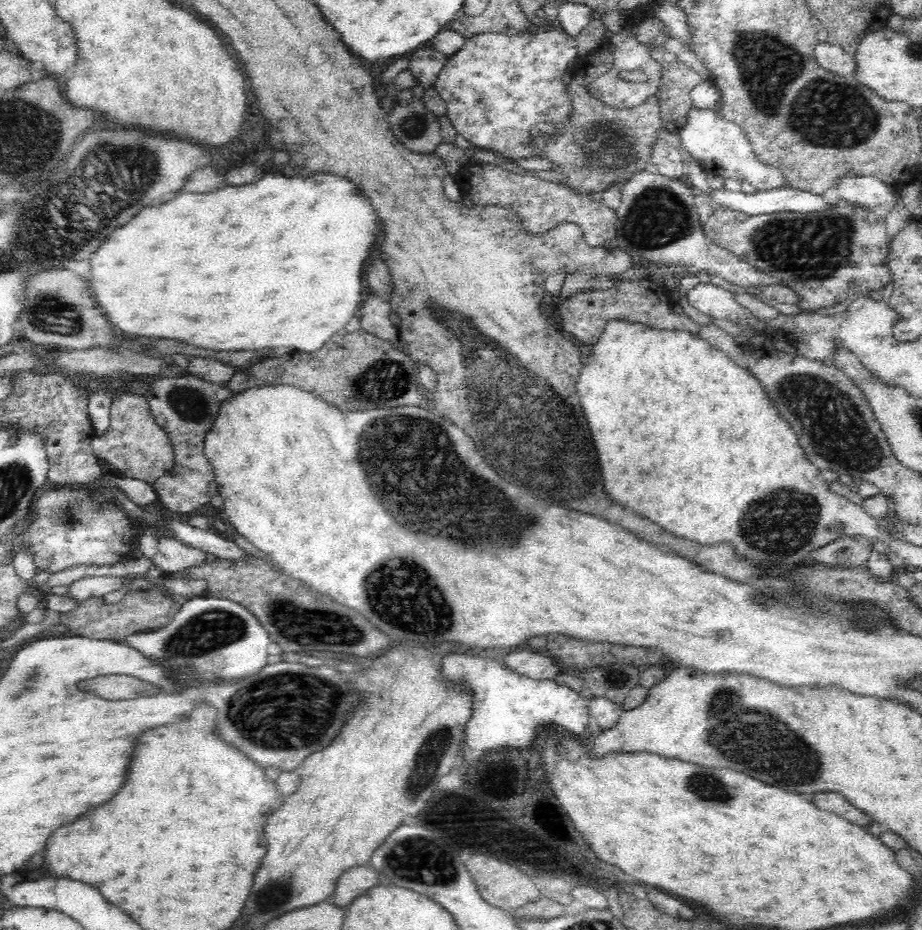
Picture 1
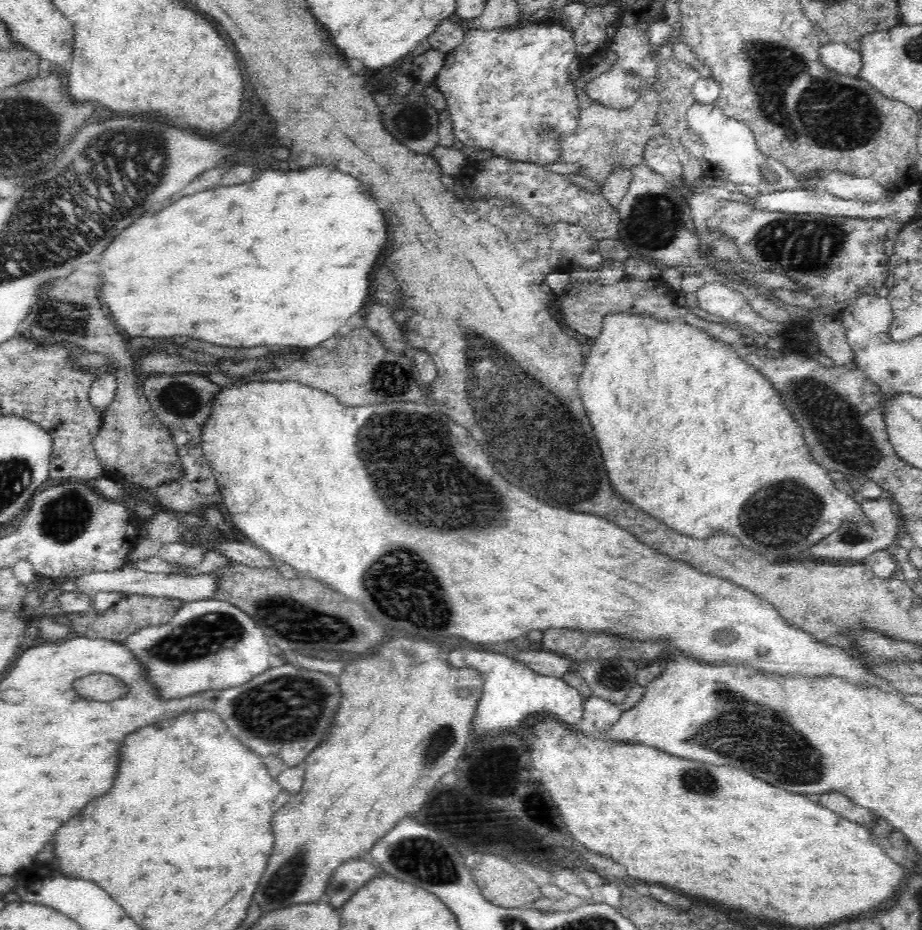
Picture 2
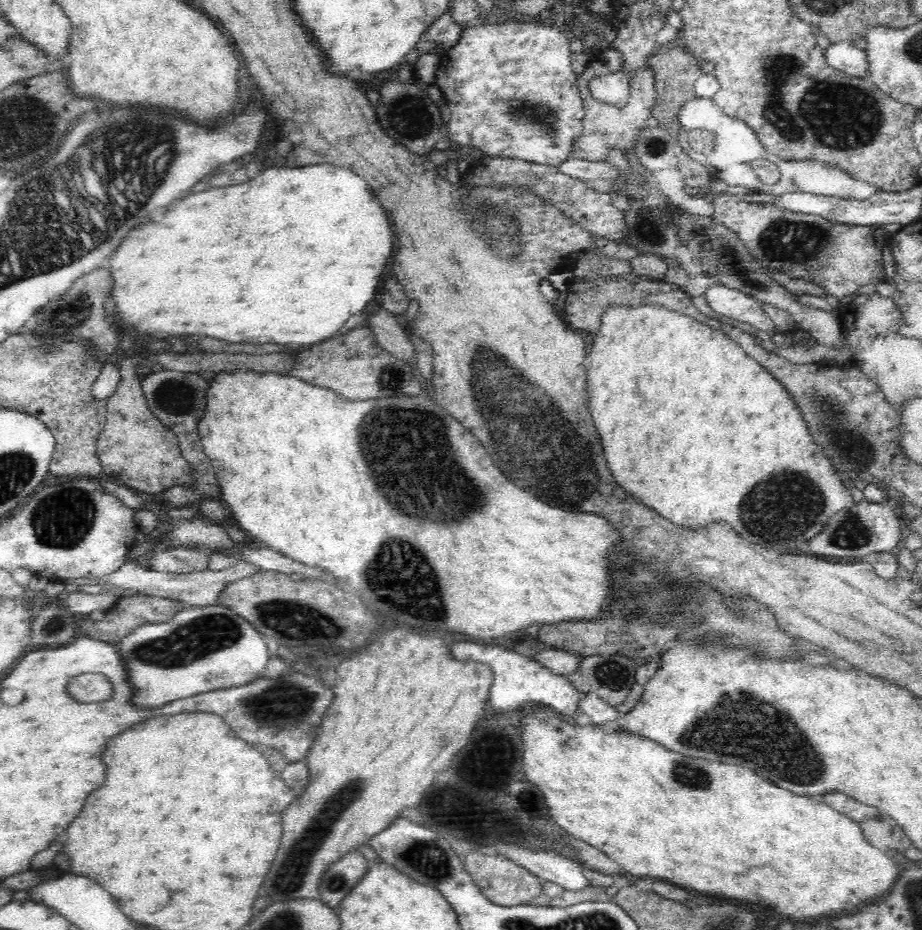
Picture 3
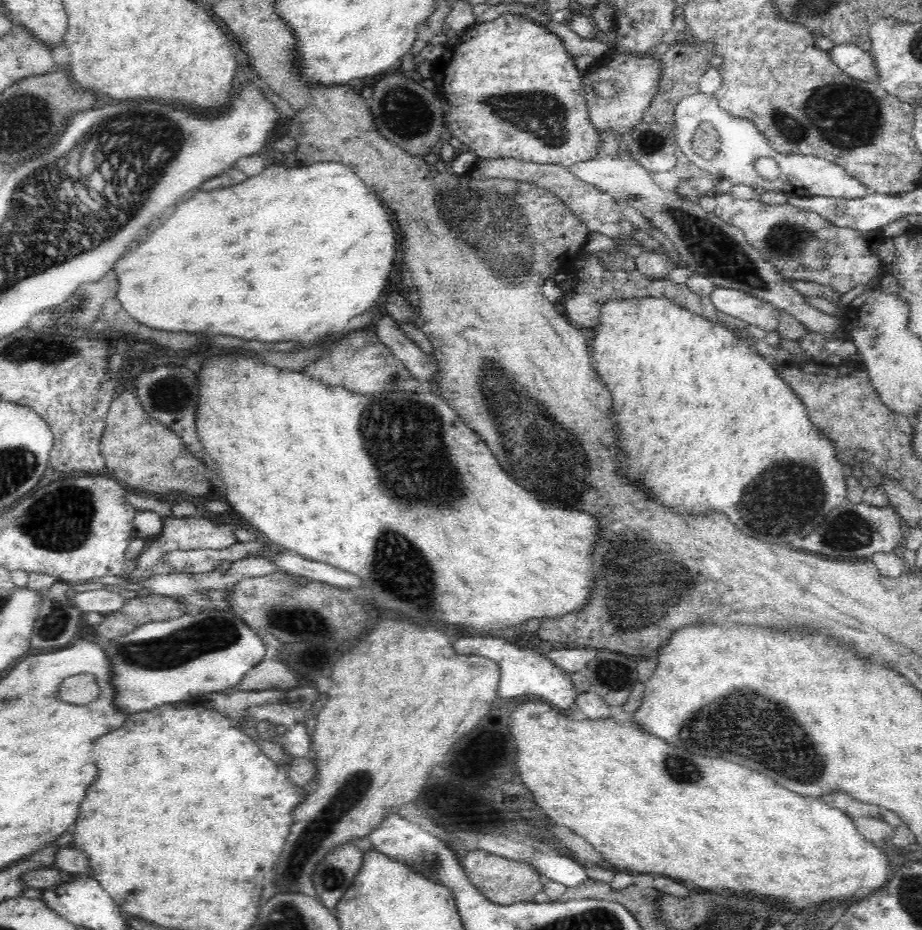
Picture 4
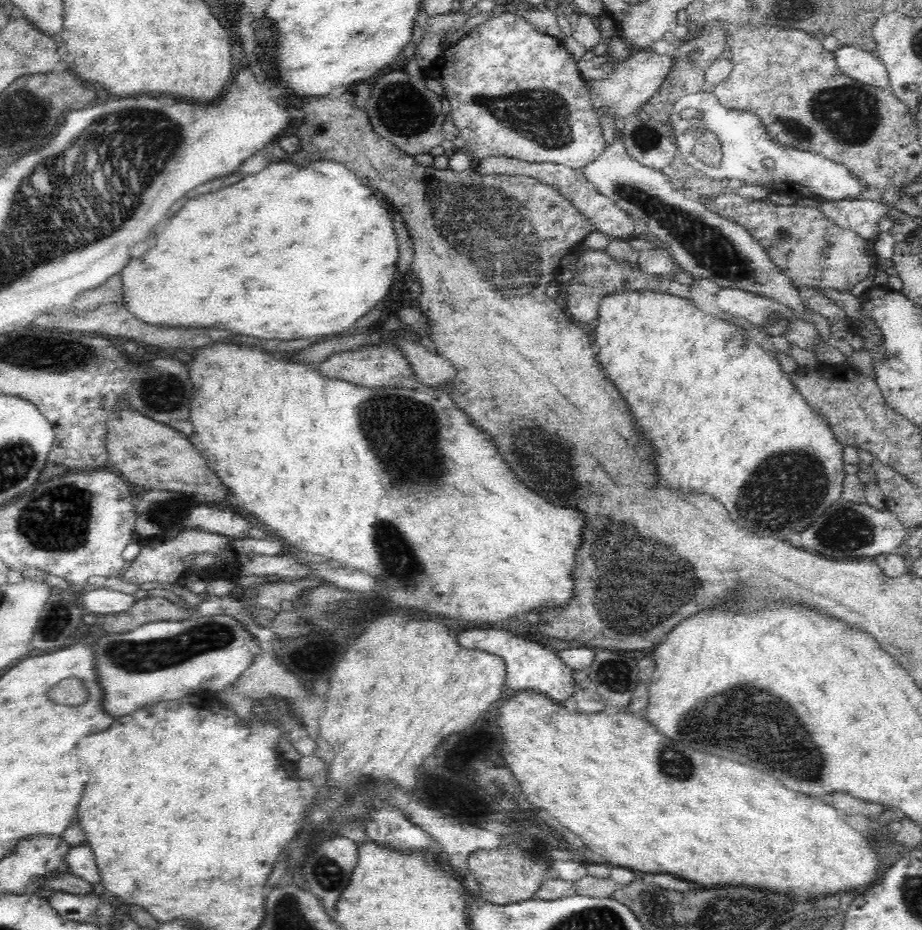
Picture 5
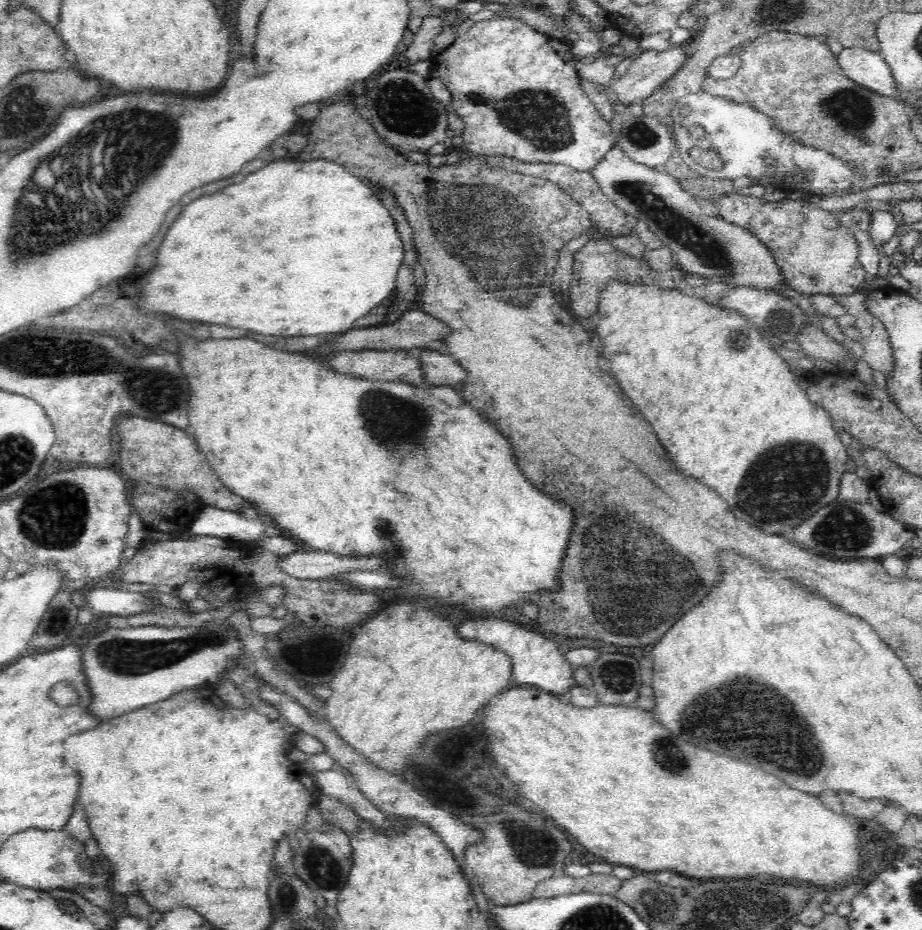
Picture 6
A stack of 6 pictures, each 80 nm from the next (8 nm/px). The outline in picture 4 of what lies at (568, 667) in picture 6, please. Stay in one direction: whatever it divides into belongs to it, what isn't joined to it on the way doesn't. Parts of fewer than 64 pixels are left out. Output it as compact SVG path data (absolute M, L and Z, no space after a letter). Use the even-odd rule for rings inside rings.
M462 636L456 640L454 647L460 654L479 654L496 659L501 669L498 696L502 700L536 695L536 697L548 699L555 707L561 709L568 709L575 702L578 691L570 679L571 674L557 666L554 659L548 657L548 654L544 656L534 648L518 646L500 636Z

